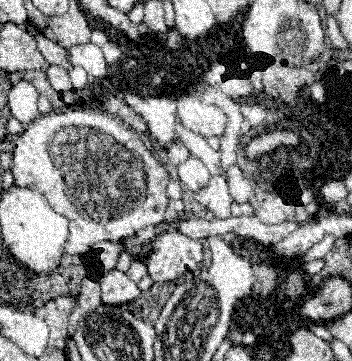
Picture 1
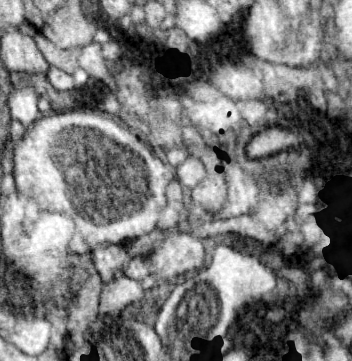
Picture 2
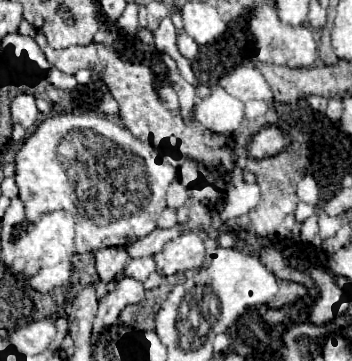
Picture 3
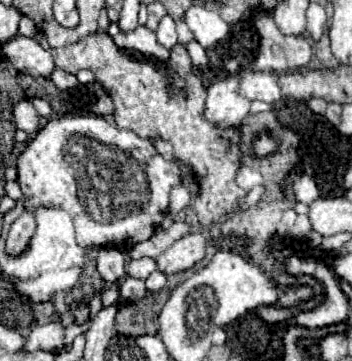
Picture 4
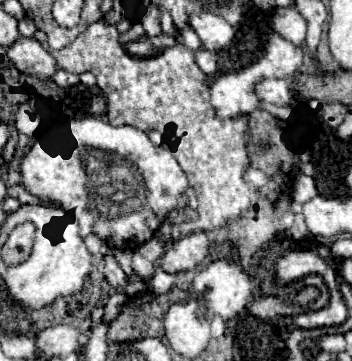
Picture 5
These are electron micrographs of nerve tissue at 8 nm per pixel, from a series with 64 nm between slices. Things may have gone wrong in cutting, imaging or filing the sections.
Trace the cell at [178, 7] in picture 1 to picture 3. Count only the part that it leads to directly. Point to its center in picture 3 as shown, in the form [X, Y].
[202, 22]

